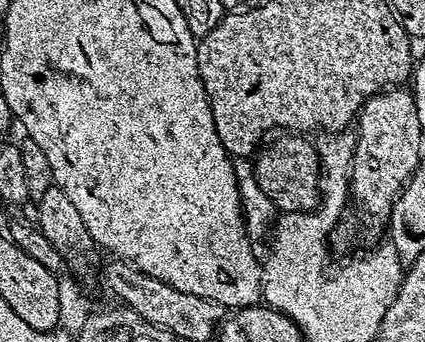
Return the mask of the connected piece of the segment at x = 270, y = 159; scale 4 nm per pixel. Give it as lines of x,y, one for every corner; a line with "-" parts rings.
274,137
274,142
270,141
255,158
258,184
276,209
285,214
307,214
321,205
321,155
318,147
305,138
308,137

